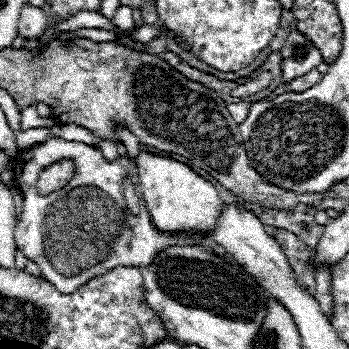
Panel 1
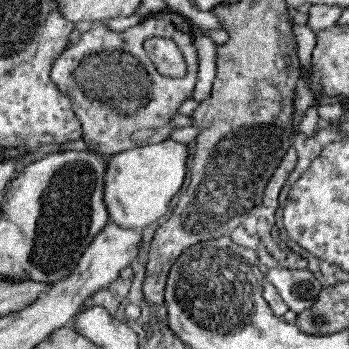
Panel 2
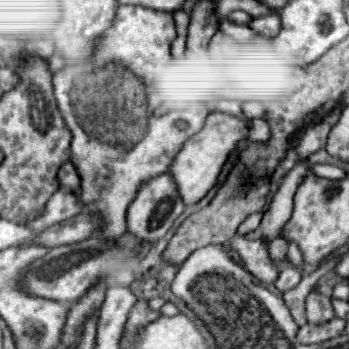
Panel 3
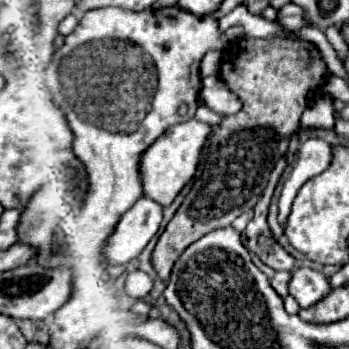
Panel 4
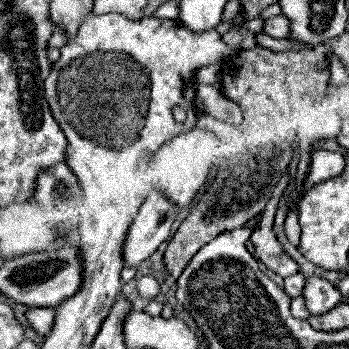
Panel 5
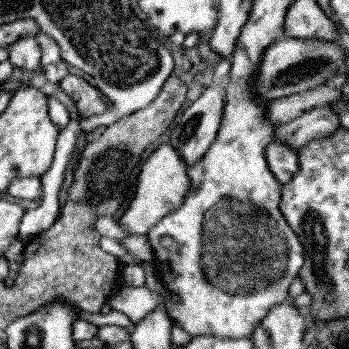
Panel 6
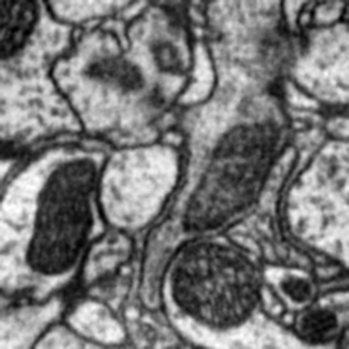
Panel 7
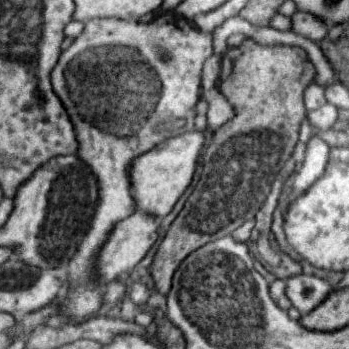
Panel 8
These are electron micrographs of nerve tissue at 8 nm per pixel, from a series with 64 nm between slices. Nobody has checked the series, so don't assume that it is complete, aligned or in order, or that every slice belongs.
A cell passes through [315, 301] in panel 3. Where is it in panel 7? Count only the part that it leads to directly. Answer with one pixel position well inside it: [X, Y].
[296, 286]

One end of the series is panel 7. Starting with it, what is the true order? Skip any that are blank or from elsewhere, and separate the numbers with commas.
7, 2, 1, 8, 4, 5, 6, 3

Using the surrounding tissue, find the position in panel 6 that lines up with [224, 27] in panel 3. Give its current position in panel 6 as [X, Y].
[133, 324]

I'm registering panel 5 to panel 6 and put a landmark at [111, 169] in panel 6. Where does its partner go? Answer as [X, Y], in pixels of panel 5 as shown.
[244, 179]

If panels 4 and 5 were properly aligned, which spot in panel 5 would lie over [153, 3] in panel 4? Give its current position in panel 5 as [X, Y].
[148, 14]

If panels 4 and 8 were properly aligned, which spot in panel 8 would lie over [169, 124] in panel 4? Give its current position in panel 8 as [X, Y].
[171, 132]

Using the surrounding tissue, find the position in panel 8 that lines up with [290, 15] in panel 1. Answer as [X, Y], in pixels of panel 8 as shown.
[342, 278]

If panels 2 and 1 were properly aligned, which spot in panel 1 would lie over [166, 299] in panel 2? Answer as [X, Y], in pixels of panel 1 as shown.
[298, 192]

